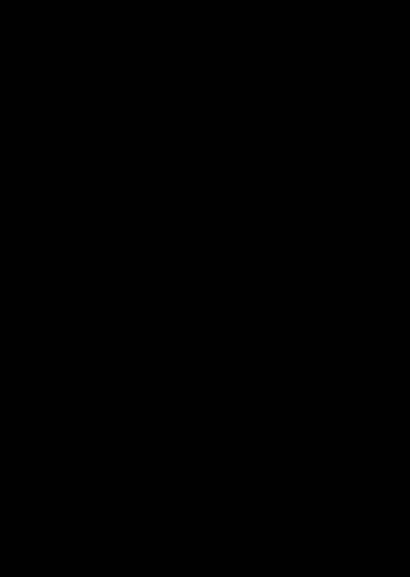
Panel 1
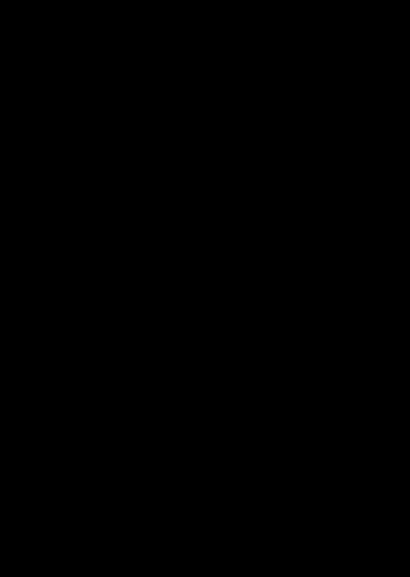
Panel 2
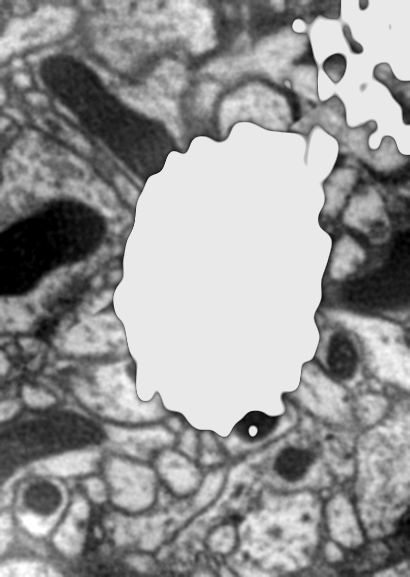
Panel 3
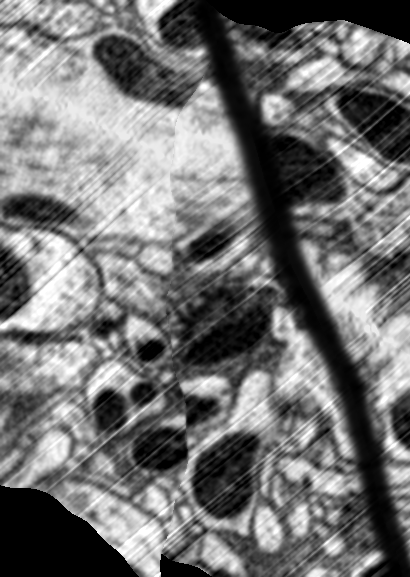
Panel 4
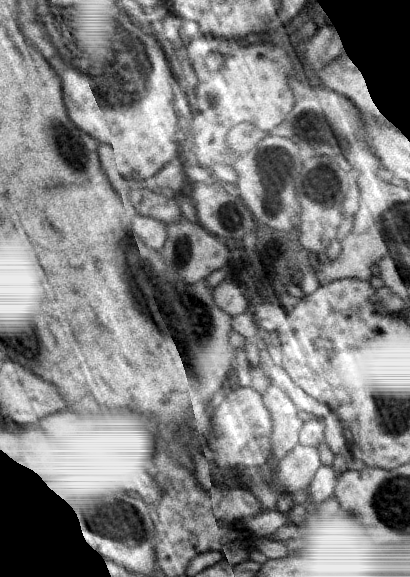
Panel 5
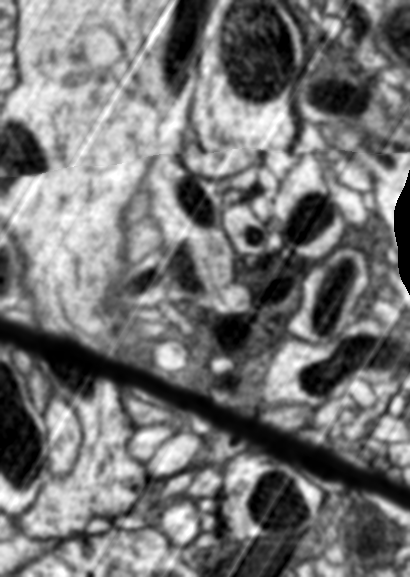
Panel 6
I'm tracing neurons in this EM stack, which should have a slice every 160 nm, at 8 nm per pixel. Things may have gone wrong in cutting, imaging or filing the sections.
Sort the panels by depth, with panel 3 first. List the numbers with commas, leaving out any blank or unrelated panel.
3, 6, 4, 5

